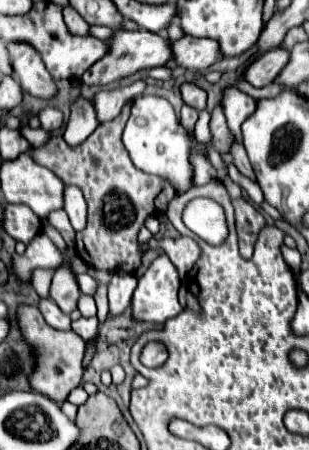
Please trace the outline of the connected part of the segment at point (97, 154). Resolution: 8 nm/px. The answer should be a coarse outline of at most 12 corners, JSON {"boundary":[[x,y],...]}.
{"boundary":[[131,105],[69,147],[31,151],[77,185],[89,223],[77,237],[95,269],[135,273],[145,217],[175,195],[135,169],[121,143]]}

